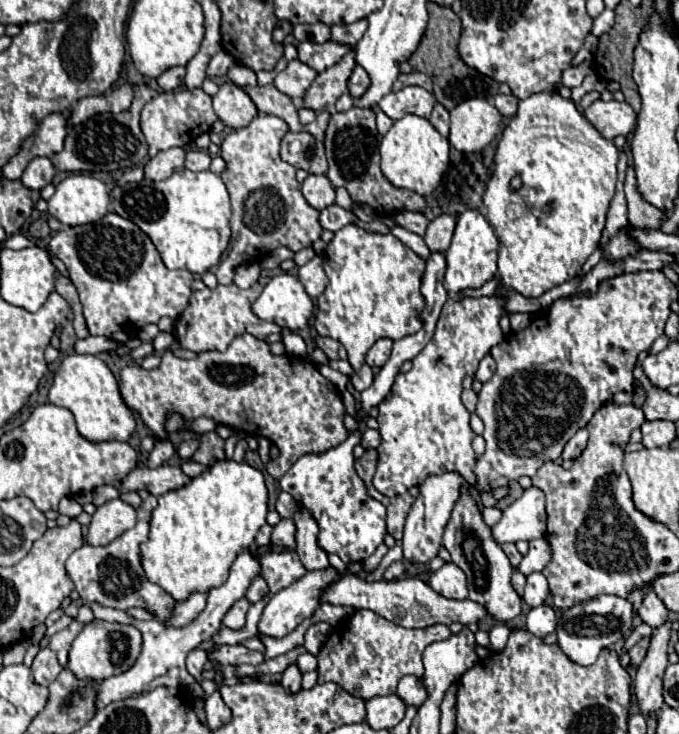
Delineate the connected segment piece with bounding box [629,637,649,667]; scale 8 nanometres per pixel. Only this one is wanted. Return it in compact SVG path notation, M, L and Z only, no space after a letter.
M641 639L635 647L629 649L629 657L631 657L631 665L641 665L641 661L645 659L645 653L647 653L647 647L649 647L649 639Z

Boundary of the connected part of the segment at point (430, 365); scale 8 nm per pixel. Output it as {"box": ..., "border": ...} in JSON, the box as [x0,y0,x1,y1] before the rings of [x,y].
{"box":[373,297,503,497],"border":[[[449,297],[441,317],[437,321],[435,335],[431,343],[413,359],[413,367],[407,373],[399,373],[391,387],[389,397],[379,403],[379,431],[381,431],[381,445],[377,447],[379,461],[377,473],[373,477],[373,485],[387,497],[395,497],[405,493],[407,489],[419,485],[429,475],[441,475],[445,471],[457,471],[469,485],[475,485],[473,473],[473,431],[469,427],[469,411],[461,403],[463,391],[463,377],[475,375],[479,361],[489,353],[495,343],[503,341],[503,333],[499,327],[499,319],[503,315],[503,299],[497,297],[479,297],[479,299],[453,299]]]}

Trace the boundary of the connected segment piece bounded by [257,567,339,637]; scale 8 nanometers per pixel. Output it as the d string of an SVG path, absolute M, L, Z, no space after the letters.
M333 567L329 569L323 569L323 571L309 571L305 577L301 577L297 583L293 583L291 587L279 591L263 609L261 613L261 619L257 623L257 635L261 637L285 637L287 633L291 633L303 619L307 619L315 609L317 605L321 603L319 601L319 595L321 591L333 583L335 579L339 579L337 571Z

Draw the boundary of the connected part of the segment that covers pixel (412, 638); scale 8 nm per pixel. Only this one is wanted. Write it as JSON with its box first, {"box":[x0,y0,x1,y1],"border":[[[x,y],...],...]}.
{"box":[317,609,451,699],"border":[[[359,609],[353,613],[353,617],[345,625],[329,633],[327,643],[319,651],[317,655],[319,683],[333,681],[341,685],[345,691],[349,691],[351,695],[359,695],[361,699],[391,695],[395,693],[401,677],[417,675],[419,679],[423,679],[425,669],[421,663],[421,655],[425,647],[435,641],[443,641],[449,635],[451,631],[447,625],[431,625],[425,629],[405,629],[369,609]]]}

